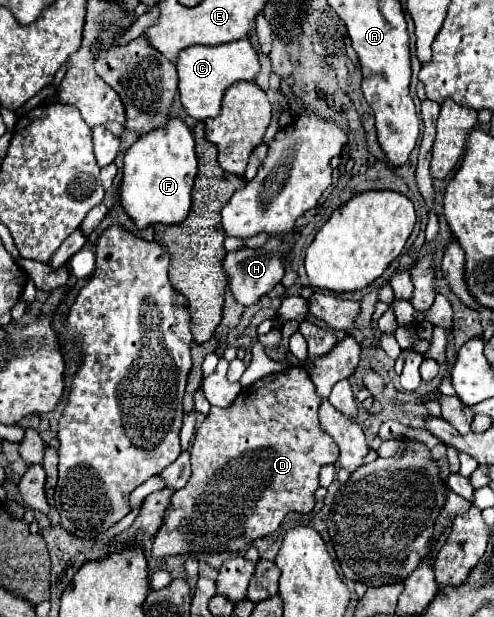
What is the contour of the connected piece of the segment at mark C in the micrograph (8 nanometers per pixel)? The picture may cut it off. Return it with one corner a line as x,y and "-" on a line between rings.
238,39
216,47
192,45
178,55
176,69
178,69
178,91
186,113
198,121
204,121
208,117
218,117
222,97
230,85
238,81
256,81
260,73
260,57
252,47
250,39

